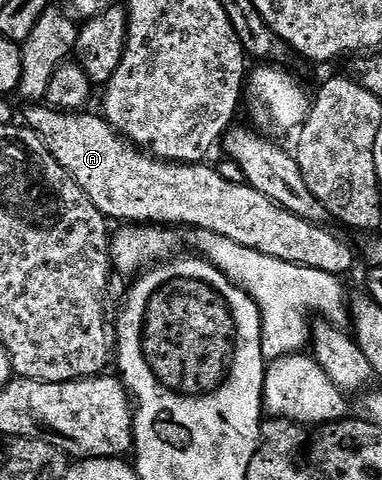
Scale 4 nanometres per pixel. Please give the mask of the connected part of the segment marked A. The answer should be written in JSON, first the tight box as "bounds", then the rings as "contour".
{"bounds":[26,104,357,276],"contour":[[[31,104],[26,107],[26,125],[39,135],[39,139],[49,148],[53,160],[69,172],[69,176],[93,200],[96,208],[115,224],[168,224],[170,227],[183,226],[207,230],[217,238],[233,240],[233,244],[241,244],[245,248],[253,248],[257,252],[265,252],[265,256],[273,256],[277,260],[285,260],[289,264],[297,264],[305,268],[317,268],[317,272],[329,272],[336,276],[344,276],[357,262],[357,250],[350,246],[339,234],[330,230],[330,225],[301,220],[301,216],[293,216],[281,204],[273,204],[269,196],[261,196],[252,186],[229,184],[220,176],[214,165],[198,162],[164,162],[154,157],[116,134],[107,119],[92,112],[64,112],[54,110],[46,104]]]}

